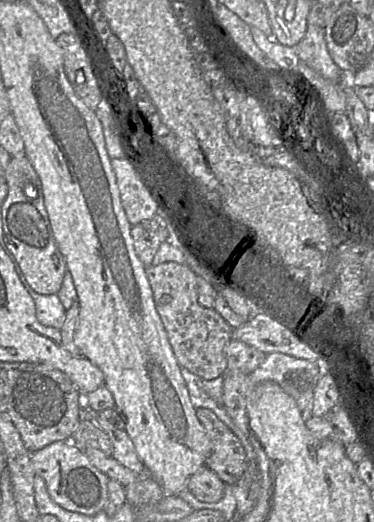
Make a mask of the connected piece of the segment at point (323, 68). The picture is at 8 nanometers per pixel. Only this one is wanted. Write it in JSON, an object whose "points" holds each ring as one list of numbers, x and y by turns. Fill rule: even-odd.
{"points":[[308,24,304,38,295,45,299,59,331,81,343,78,344,73,334,63,327,50,324,28]]}

